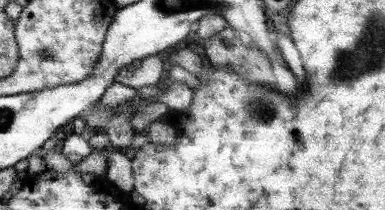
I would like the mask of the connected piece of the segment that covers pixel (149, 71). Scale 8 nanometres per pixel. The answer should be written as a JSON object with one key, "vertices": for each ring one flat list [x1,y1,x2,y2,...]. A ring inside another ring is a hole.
{"vertices":[[147,56,141,60,139,68,125,68,117,74,115,80,135,90,155,88,155,86,161,86,163,70,165,70,165,62,161,56]]}

